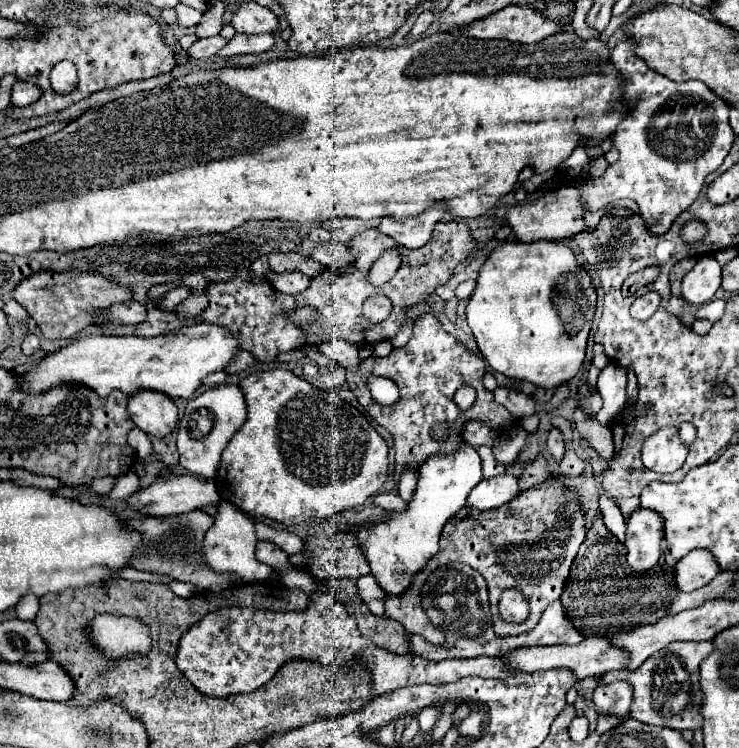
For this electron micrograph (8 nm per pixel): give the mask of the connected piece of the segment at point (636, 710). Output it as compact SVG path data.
M670 642L660 652L652 654L638 670L614 670L602 676L604 684L626 680L634 686L634 698L630 716L654 726L666 726L672 730L696 730L700 728L700 686L698 666L712 652L710 642Z

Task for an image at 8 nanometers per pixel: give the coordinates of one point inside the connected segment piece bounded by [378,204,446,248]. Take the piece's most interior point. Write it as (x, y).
(411, 232)

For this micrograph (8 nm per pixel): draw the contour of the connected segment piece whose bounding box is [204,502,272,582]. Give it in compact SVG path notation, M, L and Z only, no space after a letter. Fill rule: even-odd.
M220 502L218 506L218 524L212 524L208 534L204 536L204 558L216 572L236 572L244 582L262 582L272 574L270 566L256 562L254 546L256 546L254 520L248 518L242 510L230 502Z

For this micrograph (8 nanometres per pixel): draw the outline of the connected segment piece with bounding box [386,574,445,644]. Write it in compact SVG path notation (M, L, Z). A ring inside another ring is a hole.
M420 574L414 578L412 588L406 594L402 594L400 598L386 596L386 616L400 622L408 632L420 634L432 644L442 644L445 642L445 634L432 626L428 616L422 612L420 600L412 600L412 598L420 598L420 592L422 592L420 586L424 586L424 582L426 578Z

